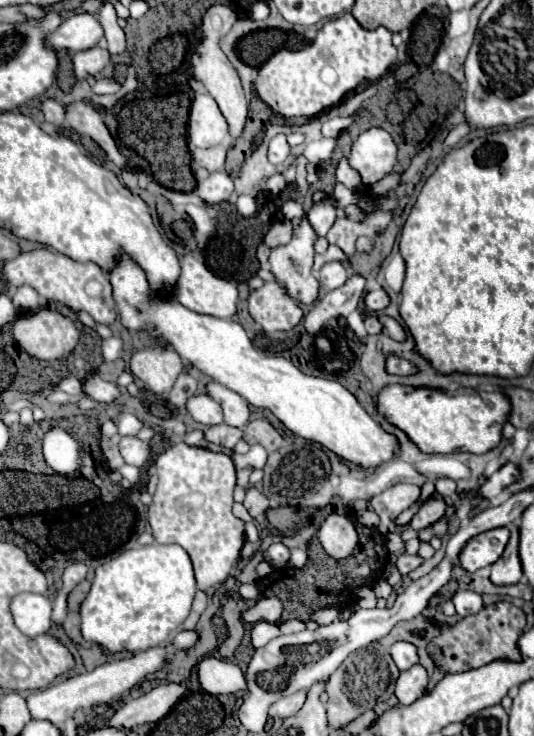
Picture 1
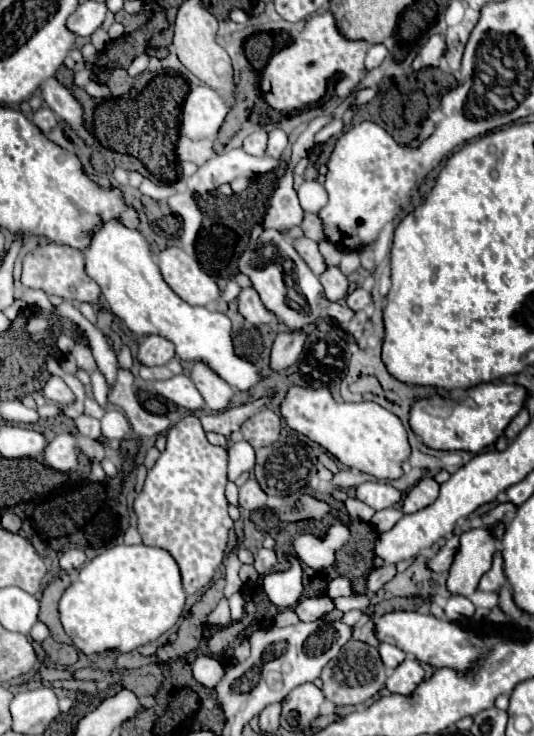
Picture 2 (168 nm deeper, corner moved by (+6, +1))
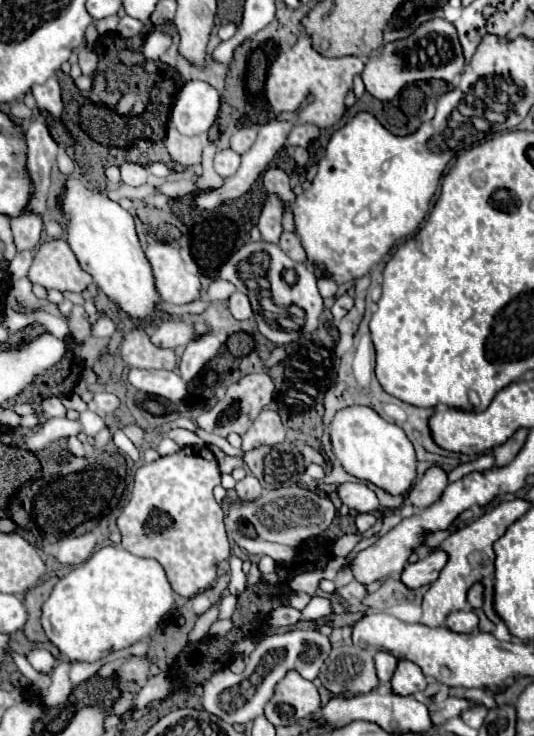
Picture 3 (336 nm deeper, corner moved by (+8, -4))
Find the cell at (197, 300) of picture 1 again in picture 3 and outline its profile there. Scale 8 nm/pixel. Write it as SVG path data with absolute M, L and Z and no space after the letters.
M152 241L146 247L146 257L154 273L156 293L162 301L184 305L200 295L200 279L198 275L186 271L176 247Z

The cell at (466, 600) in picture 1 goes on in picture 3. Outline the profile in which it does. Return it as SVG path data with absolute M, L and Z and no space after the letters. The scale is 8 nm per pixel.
M454 611L446 619L446 627L454 633L470 633L478 627L478 617L474 611Z

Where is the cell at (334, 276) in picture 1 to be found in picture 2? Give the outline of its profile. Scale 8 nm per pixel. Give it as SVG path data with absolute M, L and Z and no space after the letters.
M300 238L300 240L294 240L292 244L294 244L294 248L296 248L298 254L302 256L302 260L310 266L310 270L312 270L316 276L320 276L320 274L326 272L326 266L328 266L328 264L324 262L324 256L320 254L318 244L316 244L314 240Z

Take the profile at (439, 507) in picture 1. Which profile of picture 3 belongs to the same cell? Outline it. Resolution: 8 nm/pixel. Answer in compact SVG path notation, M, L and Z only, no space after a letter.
M432 465L432 467L422 475L422 479L418 479L418 481L414 483L414 487L410 489L408 501L410 501L414 507L426 509L426 507L434 505L434 503L442 497L442 493L444 493L446 487L448 487L448 473L446 473L442 467Z

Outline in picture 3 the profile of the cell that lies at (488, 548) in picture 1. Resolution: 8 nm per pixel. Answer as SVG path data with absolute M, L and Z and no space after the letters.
M434 551L426 559L420 559L416 563L408 563L400 575L400 581L408 589L418 589L422 585L430 585L436 581L440 569L446 565L448 555L444 551Z

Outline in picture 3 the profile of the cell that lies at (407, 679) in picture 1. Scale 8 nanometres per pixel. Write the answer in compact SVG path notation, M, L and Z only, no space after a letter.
M398 661L396 673L392 677L394 693L412 693L420 695L426 689L426 677L422 669L412 661Z

